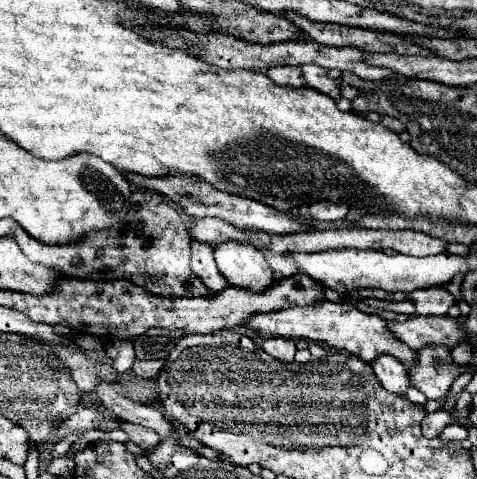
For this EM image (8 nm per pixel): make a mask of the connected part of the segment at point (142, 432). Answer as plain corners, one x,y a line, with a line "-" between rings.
122,421
122,431
130,437
132,443
136,443
140,449
148,451
148,449
154,449
162,439
160,435
156,435
154,431
146,429
146,427
140,427
140,425
134,425
134,423
128,423
128,421

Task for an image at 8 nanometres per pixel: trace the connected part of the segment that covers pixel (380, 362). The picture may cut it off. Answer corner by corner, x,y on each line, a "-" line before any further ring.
382,355
382,357
374,359
370,365
386,391
396,393
396,395
406,395
406,389
410,385
408,371
396,357

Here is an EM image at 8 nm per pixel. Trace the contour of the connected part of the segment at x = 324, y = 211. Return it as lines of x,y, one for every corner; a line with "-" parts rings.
322,201
322,203
314,203
310,205
310,213
314,219
322,219
322,221
338,221
338,219
344,219
346,213
348,213
348,207
346,203
328,203
328,201

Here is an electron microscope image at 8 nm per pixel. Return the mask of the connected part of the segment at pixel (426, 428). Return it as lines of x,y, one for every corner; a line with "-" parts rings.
438,409
434,413
426,413
426,417
422,419
422,433
424,433
424,437
434,439
448,425
452,425
452,413
446,409

